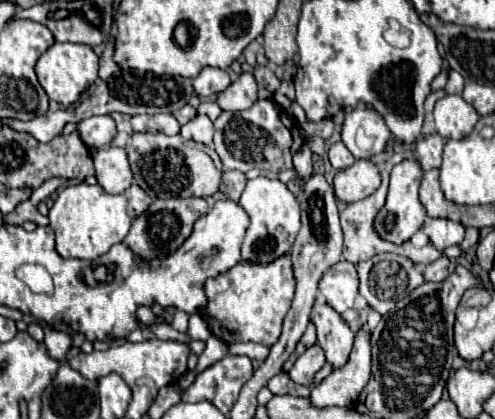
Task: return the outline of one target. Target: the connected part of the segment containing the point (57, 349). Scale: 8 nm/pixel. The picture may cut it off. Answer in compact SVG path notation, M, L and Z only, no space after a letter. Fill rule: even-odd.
M45 327L45 345L47 345L49 355L53 359L65 359L69 349L71 349L71 345L73 345L73 339L71 339L69 333Z

